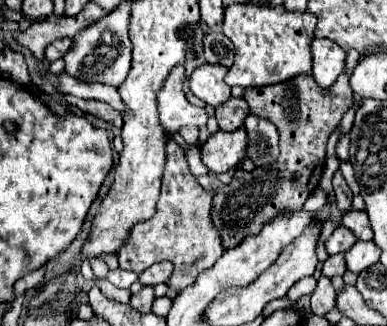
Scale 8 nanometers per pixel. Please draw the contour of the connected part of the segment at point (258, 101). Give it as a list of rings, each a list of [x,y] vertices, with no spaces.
[[[343,71],[337,81],[329,87],[329,89],[321,89],[315,81],[311,73],[305,75],[297,75],[291,77],[289,81],[283,83],[275,83],[275,85],[265,85],[265,87],[253,87],[253,89],[245,89],[243,99],[249,105],[249,111],[253,115],[265,117],[269,119],[277,131],[279,131],[279,159],[265,167],[259,169],[255,167],[253,171],[245,171],[245,169],[237,169],[231,183],[229,185],[219,185],[215,197],[213,197],[213,209],[211,209],[211,221],[213,227],[217,227],[221,231],[221,243],[223,249],[229,249],[231,245],[237,247],[245,237],[257,235],[261,233],[261,229],[265,227],[265,223],[273,221],[275,215],[281,209],[301,209],[305,199],[317,189],[319,179],[323,175],[323,167],[325,167],[325,145],[329,135],[335,131],[335,127],[339,125],[341,117],[349,111],[349,107],[353,105],[353,95],[351,95],[351,87],[349,87],[349,71]]]

